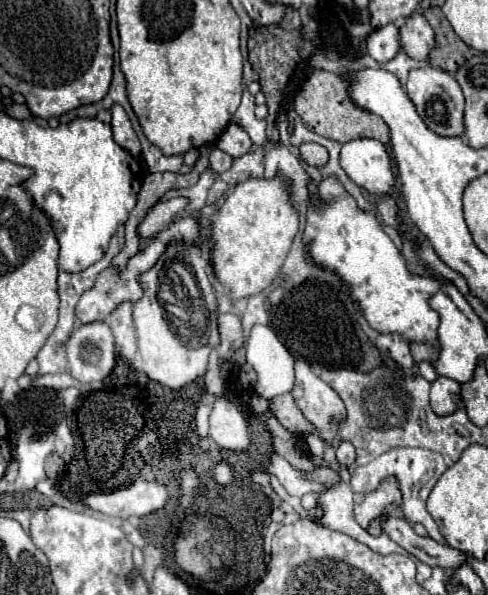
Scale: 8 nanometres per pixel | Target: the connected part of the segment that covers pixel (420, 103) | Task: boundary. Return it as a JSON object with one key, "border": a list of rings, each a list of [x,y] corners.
{"border":[[[421,67],[421,69],[413,69],[409,73],[405,89],[407,89],[409,99],[417,107],[419,117],[425,121],[425,125],[433,133],[437,133],[441,137],[463,137],[465,135],[465,125],[463,125],[465,97],[463,97],[459,83],[455,81],[455,77],[451,77],[449,73],[445,73],[441,69]]]}

